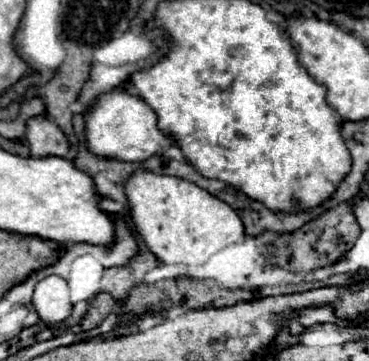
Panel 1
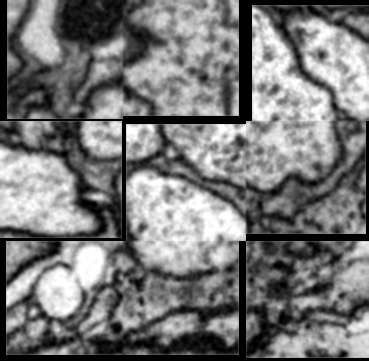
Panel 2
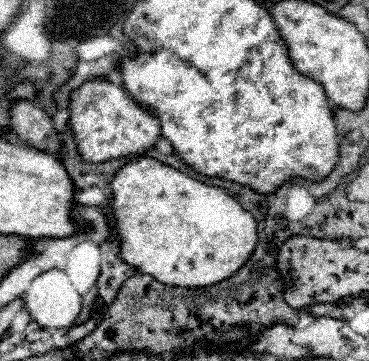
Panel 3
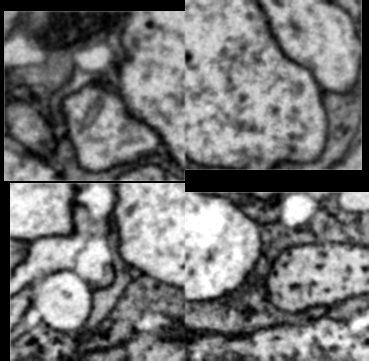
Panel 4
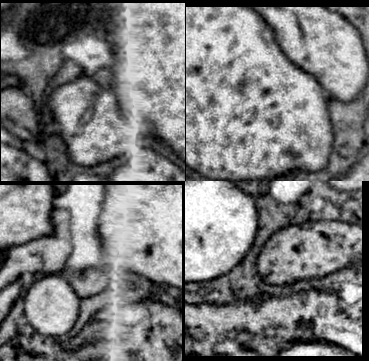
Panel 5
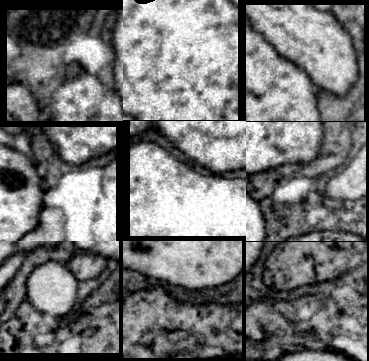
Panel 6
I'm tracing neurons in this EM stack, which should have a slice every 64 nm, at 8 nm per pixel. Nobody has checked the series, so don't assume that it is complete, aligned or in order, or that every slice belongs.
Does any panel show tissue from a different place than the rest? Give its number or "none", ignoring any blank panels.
none

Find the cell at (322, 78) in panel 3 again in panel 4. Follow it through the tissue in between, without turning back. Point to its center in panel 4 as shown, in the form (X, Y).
(313, 33)

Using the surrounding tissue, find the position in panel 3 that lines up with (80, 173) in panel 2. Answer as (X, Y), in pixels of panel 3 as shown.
(82, 176)

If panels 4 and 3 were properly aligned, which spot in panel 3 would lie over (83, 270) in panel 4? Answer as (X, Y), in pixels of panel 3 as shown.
(74, 268)

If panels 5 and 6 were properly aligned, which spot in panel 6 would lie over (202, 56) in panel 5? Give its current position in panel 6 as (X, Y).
(191, 52)

